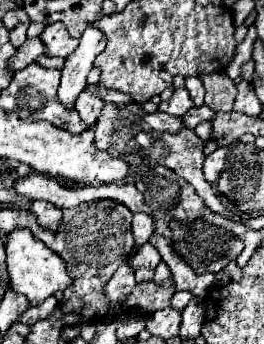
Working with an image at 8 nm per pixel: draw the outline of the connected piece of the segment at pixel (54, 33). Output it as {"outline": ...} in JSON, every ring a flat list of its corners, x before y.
{"outline":[[51,23,51,25,47,25,45,27,45,31,41,33,41,39,43,39,43,43,47,45,47,49,45,49,45,53,49,55,49,57,69,57,75,49,77,49,77,45,79,45,79,39,75,39,75,37,71,37,69,33,67,33,67,29,63,27,63,23]]}

